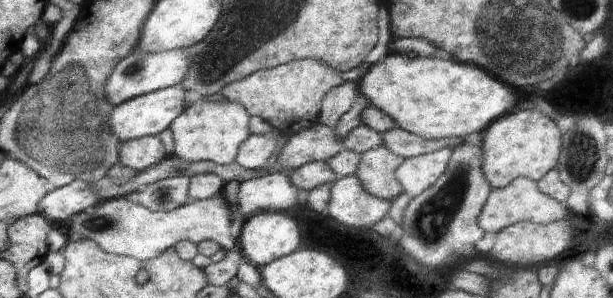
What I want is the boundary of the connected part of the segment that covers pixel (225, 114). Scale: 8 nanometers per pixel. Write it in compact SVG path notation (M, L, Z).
M195 100L170 126L175 143L172 155L185 159L187 163L209 161L220 165L231 164L236 159L240 144L250 135L248 114L236 100Z

